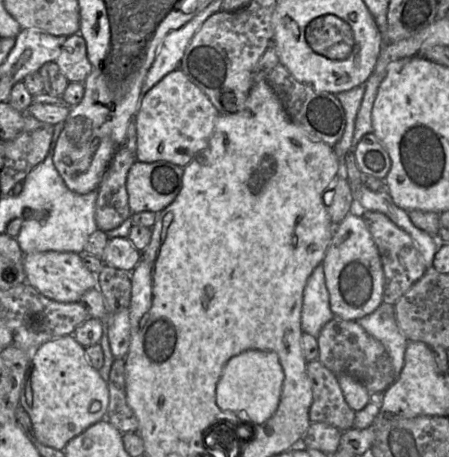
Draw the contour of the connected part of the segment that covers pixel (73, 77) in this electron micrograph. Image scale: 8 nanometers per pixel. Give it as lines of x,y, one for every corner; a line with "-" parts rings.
80,33
69,36
56,60
58,67
69,82
84,83
91,71
86,41

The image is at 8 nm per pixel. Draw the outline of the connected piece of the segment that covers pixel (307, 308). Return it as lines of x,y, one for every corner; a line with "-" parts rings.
321,263
310,275
304,289
302,330
317,338
323,326
334,317

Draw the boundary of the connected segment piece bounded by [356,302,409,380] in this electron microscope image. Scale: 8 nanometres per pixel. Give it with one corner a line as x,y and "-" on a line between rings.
382,302
375,311
356,321
367,333
384,345
390,357
396,380
403,368
409,341
397,325
394,305

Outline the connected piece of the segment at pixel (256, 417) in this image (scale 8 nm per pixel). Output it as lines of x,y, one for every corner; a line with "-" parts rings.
249,349
233,356
225,364
222,376
216,388
216,402
222,410
237,413
242,430
236,430
241,436
248,435
247,422
262,424
276,412
285,379
279,356
274,351

